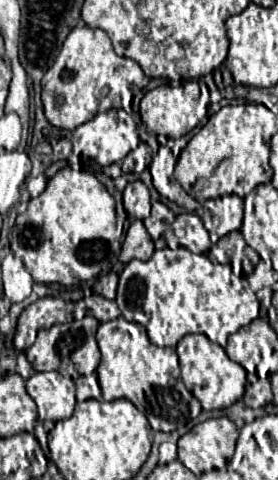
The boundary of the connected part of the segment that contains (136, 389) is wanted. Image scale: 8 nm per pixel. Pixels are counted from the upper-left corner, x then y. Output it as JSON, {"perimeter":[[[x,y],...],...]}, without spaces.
{"perimeter":[[[121,316],[99,324],[97,344],[101,350],[97,380],[103,400],[131,400],[147,416],[153,430],[173,432],[187,426],[189,402],[193,396],[181,380],[176,348],[151,344],[145,334],[145,326],[137,326],[137,322],[127,322]]]}

